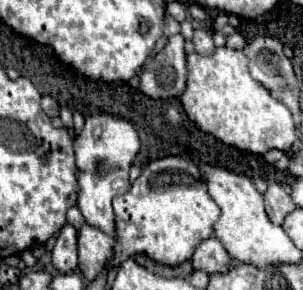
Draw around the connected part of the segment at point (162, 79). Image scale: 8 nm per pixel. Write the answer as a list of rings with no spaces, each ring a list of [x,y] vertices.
[[[169,36],[167,46],[141,72],[141,92],[149,98],[179,98],[187,86],[185,38]]]

